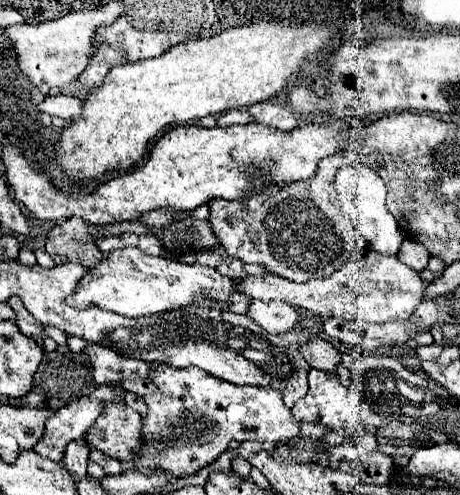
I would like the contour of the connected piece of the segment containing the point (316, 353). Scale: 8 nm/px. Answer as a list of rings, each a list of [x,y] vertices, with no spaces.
[[[313,337],[309,341],[309,347],[305,347],[305,359],[311,367],[321,369],[329,375],[337,375],[337,363],[341,361],[341,353],[327,341]]]

